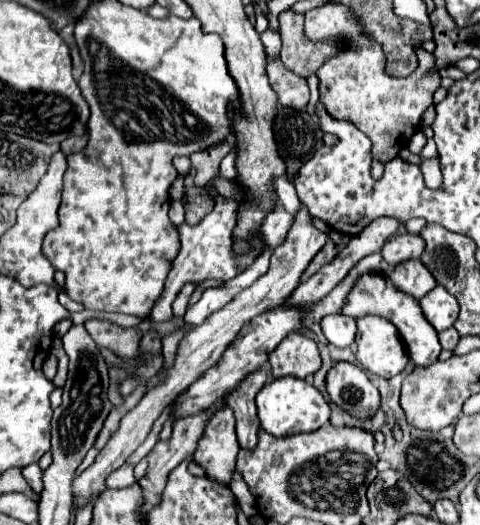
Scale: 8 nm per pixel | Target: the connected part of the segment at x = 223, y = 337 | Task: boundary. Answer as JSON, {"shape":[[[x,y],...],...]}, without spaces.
{"shape":[[[302,206],[302,212],[298,212],[292,220],[290,232],[284,240],[282,246],[274,248],[274,254],[270,258],[270,268],[264,276],[260,276],[252,286],[248,286],[246,290],[242,290],[230,304],[226,304],[222,310],[214,312],[212,316],[206,318],[204,324],[194,326],[188,334],[182,336],[182,340],[178,342],[178,350],[174,356],[172,366],[164,366],[160,368],[160,376],[162,382],[148,388],[146,394],[142,396],[142,400],[138,402],[138,406],[134,410],[130,410],[122,420],[120,420],[120,428],[110,436],[108,444],[100,450],[100,454],[96,456],[94,464],[88,466],[80,476],[74,478],[72,490],[78,498],[78,506],[86,504],[86,500],[90,496],[100,496],[106,490],[106,476],[110,472],[114,472],[116,468],[120,468],[126,458],[146,440],[146,436],[152,430],[152,424],[158,420],[158,416],[164,412],[164,408],[182,392],[186,390],[206,368],[210,368],[210,364],[216,364],[222,356],[222,352],[226,350],[226,346],[238,336],[238,330],[242,328],[242,324],[246,324],[248,320],[252,320],[254,316],[274,308],[276,304],[284,304],[286,298],[294,292],[294,288],[300,284],[300,276],[306,270],[306,266],[310,264],[310,260],[320,252],[320,248],[326,244],[328,234],[318,230],[312,224],[312,216],[310,212],[306,212],[306,208]]]}

